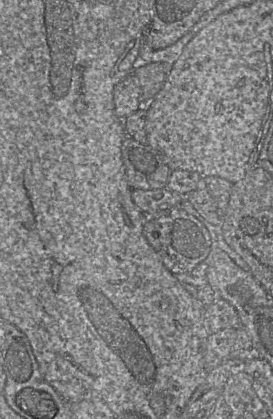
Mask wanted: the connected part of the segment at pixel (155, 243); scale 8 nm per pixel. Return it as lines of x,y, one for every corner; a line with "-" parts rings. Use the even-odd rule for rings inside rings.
180,206
145,213
144,235
164,266
174,275
190,273
207,258
211,249
211,238
206,227

